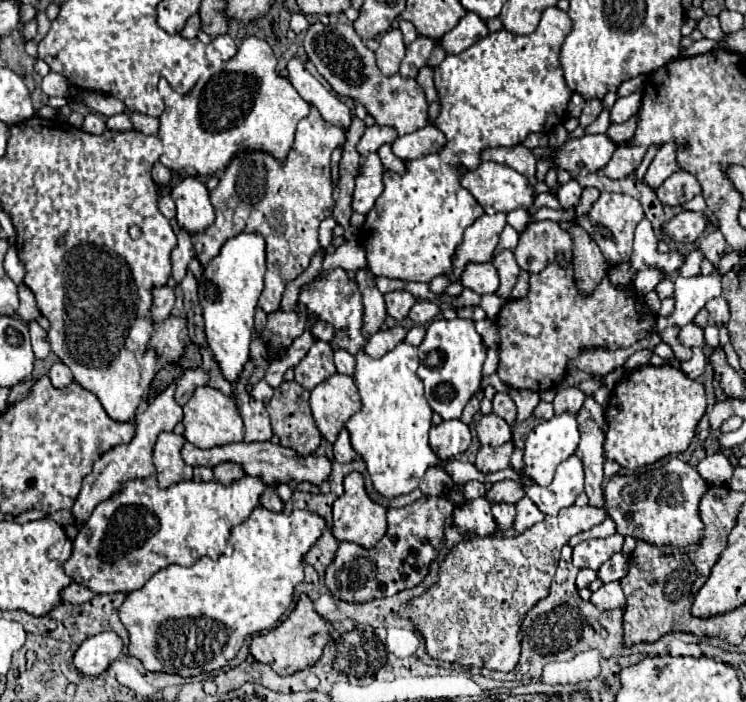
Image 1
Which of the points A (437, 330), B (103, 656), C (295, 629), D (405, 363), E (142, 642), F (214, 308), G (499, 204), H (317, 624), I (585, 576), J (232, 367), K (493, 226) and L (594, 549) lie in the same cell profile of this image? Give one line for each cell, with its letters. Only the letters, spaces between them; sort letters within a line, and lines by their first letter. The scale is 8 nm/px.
A
B
C H
D
E
F J
G
I
K
L

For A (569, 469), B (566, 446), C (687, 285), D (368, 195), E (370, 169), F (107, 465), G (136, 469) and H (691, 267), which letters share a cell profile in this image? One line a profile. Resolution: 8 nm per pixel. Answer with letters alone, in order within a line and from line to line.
A
B
C
D E
F G
H

